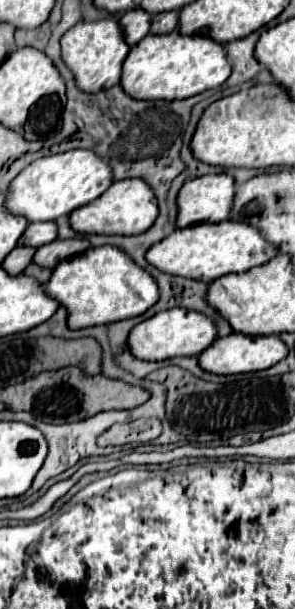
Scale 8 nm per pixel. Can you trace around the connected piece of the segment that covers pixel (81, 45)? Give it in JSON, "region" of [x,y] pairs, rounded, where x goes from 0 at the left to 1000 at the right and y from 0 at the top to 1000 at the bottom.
{"region":[[[349,30],[322,36],[268,36],[241,49],[227,49],[220,59],[207,62],[207,82],[220,105],[254,122],[261,141],[288,151],[336,151],[397,141],[410,135],[417,102],[444,79],[417,62],[403,36],[383,30]]]}

